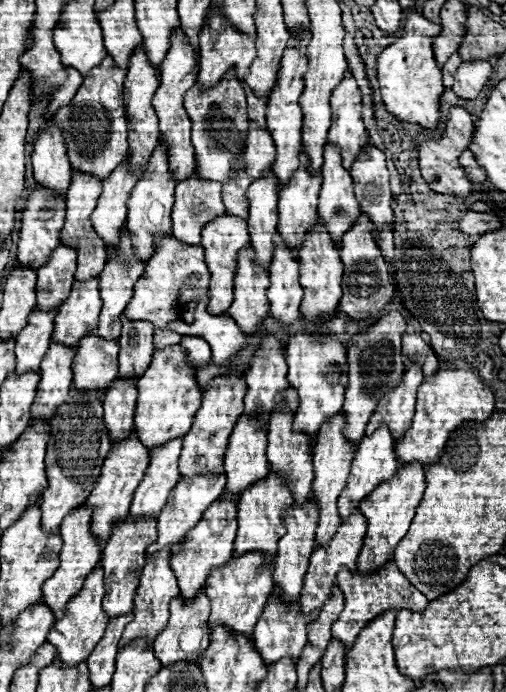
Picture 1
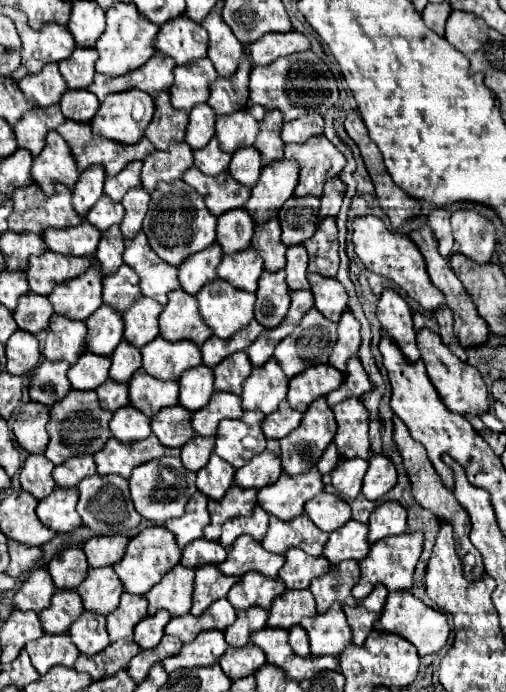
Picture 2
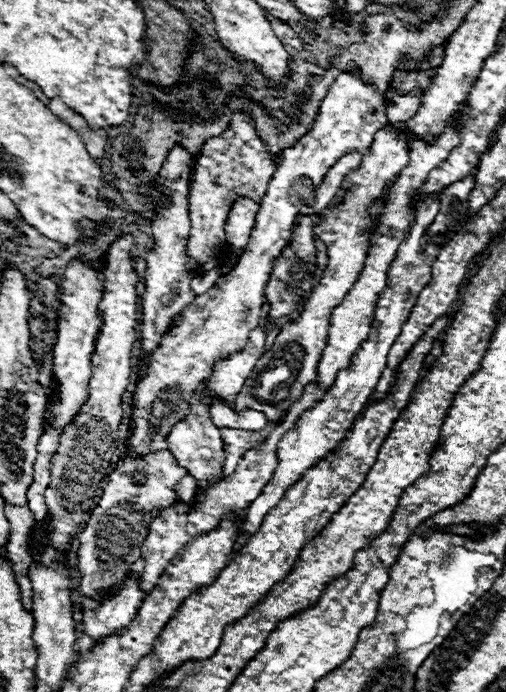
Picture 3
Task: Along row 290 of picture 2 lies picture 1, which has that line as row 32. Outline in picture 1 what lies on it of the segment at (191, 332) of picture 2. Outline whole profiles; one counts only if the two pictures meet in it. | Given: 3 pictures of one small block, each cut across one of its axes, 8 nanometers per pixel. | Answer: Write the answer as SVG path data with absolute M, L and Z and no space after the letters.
M176 26L172 32L172 42L166 58L158 66L160 70L160 86L156 90L156 96L152 98L152 106L160 118L160 138L168 144L168 158L170 158L170 172L174 174L176 182L186 180L194 172L194 148L190 142L190 130L192 124L188 120L188 114L184 110L184 94L188 88L196 84L196 72L198 72L198 54L192 44L188 44L188 38L184 36L182 28Z

